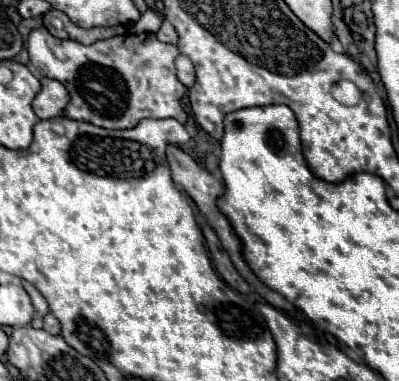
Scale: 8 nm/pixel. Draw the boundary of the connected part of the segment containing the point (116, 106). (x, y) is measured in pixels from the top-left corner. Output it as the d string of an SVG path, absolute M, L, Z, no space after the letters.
M38 28L38 30L32 30L28 36L28 54L30 54L30 62L38 68L42 76L54 76L66 86L70 94L70 102L64 108L64 116L72 120L90 122L102 128L134 128L144 118L176 118L180 122L186 122L182 98L188 92L188 88L178 80L176 66L174 66L178 48L172 44L160 42L154 34L148 34L148 36L142 34L142 40L138 40L136 34L114 36L114 38L84 46L76 40L60 40L52 36L46 28Z

